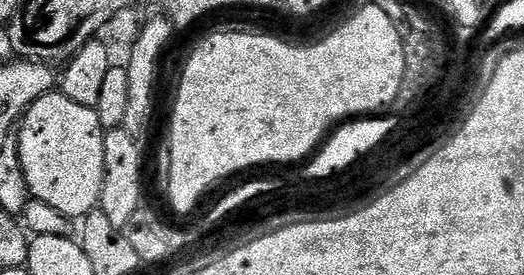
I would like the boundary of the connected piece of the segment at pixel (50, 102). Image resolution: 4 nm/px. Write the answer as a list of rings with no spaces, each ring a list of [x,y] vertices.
[[[62,92],[41,96],[28,108],[17,130],[21,168],[25,168],[25,180],[31,189],[31,197],[57,208],[67,218],[81,220],[99,204],[103,177],[105,176],[104,128],[97,120],[94,108],[85,104],[73,104]]]

